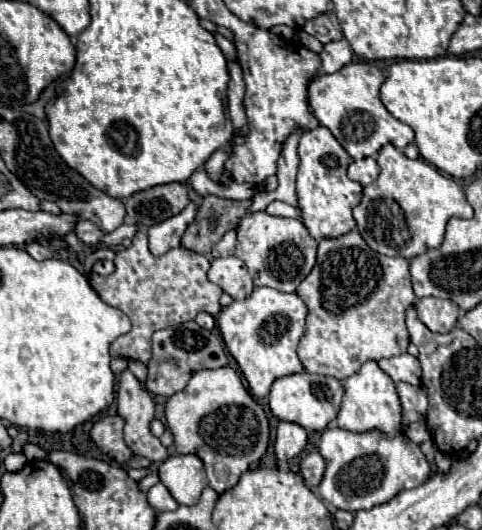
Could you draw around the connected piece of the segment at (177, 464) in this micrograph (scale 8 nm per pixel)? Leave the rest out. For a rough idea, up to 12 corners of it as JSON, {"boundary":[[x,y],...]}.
{"boundary":[[192,454],[168,456],[158,476],[178,504],[196,504],[208,486]]}

